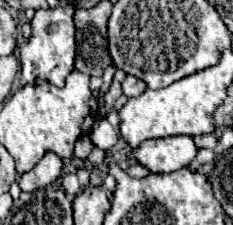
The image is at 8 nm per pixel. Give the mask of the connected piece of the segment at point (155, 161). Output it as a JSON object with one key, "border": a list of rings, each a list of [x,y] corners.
{"border":[[[169,136],[169,138],[153,138],[149,142],[141,142],[127,156],[137,160],[149,172],[177,172],[195,158],[197,148],[193,138],[189,136]]]}

